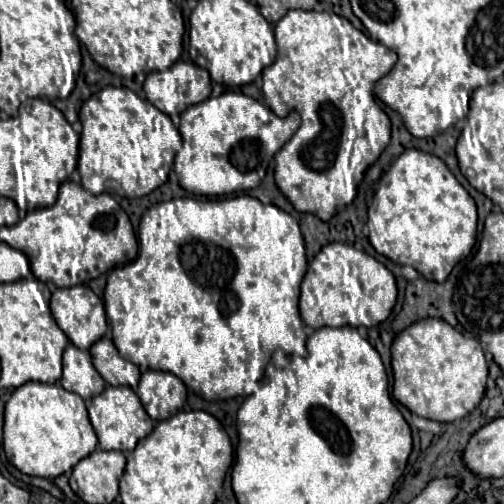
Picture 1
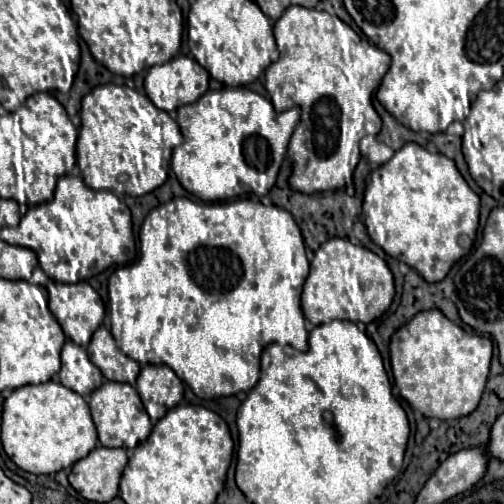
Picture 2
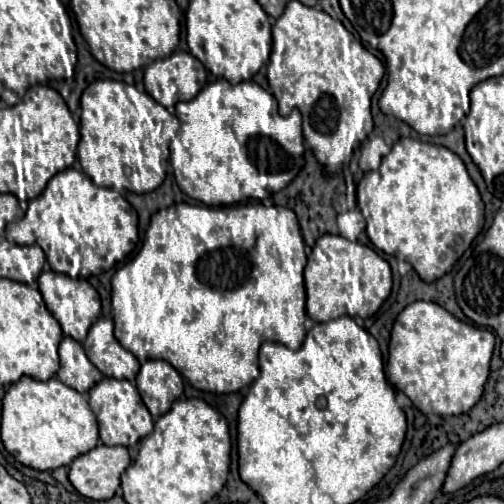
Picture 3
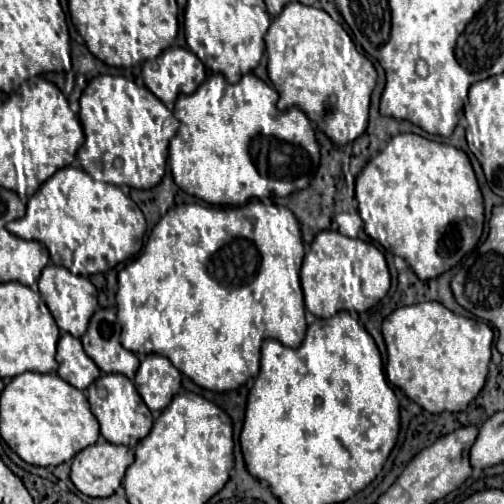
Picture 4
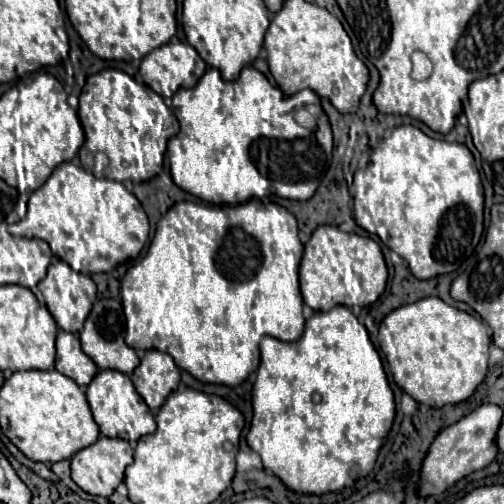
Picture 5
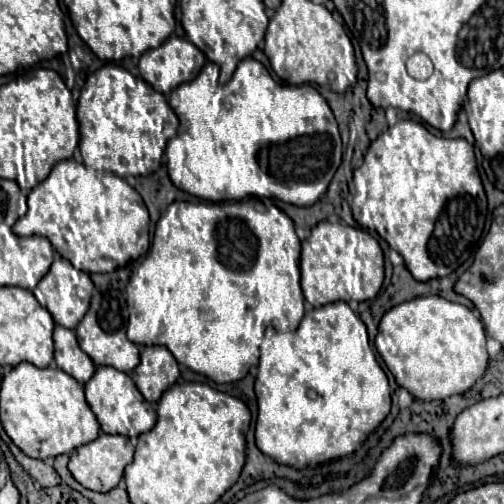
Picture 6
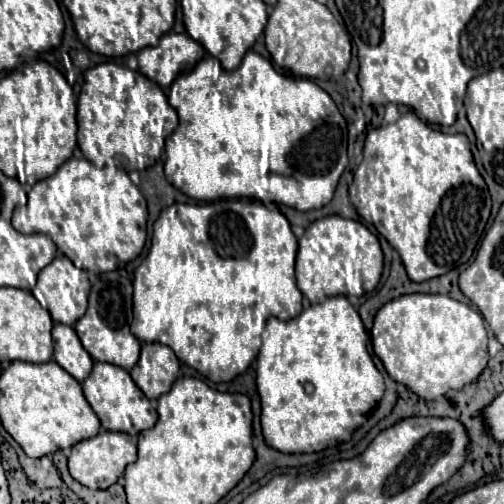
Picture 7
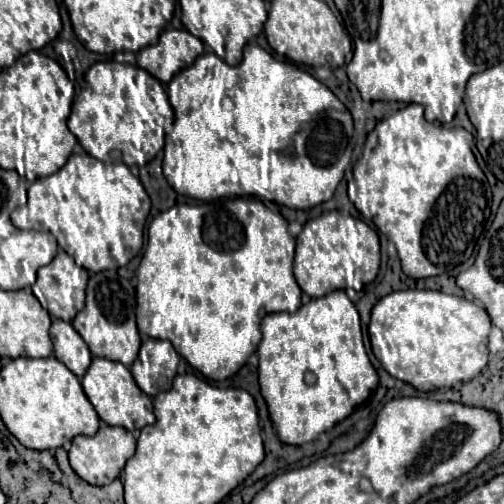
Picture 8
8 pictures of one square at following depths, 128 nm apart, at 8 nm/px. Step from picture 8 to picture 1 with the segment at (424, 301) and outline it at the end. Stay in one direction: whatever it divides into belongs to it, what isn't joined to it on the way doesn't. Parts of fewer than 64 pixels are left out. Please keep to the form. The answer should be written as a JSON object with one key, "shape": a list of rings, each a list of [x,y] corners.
{"shape":[[[424,318],[410,324],[392,342],[394,398],[410,412],[436,420],[454,422],[470,414],[482,400],[488,378],[488,364],[480,342],[452,328],[442,318]]]}

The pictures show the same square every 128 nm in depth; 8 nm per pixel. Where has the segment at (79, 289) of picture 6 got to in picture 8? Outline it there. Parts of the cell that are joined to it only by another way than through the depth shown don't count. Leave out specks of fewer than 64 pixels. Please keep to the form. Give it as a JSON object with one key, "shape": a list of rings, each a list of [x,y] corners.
{"shape":[[[60,250],[48,266],[42,266],[37,271],[32,292],[38,300],[46,300],[45,309],[52,318],[72,322],[74,316],[84,308],[86,282],[88,272],[78,268],[74,258]]]}

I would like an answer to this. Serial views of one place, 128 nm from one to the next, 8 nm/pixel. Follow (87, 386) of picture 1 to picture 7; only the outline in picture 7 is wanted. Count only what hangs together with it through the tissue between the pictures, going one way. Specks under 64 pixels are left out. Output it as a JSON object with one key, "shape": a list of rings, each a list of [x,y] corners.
{"shape":[[[54,324],[52,326],[52,340],[54,340],[54,360],[72,374],[78,382],[84,382],[92,372],[94,360],[84,350],[80,338],[76,336],[72,326]]]}

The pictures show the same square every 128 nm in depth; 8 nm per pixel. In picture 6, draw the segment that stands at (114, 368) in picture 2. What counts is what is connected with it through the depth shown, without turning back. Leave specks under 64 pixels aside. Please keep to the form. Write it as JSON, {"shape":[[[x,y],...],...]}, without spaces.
{"shape":[[[96,290],[90,302],[90,310],[76,328],[78,344],[96,366],[112,366],[120,368],[120,372],[132,372],[132,368],[136,368],[140,362],[140,355],[138,346],[126,338],[126,326],[128,326],[128,308],[124,294],[120,290],[106,290],[106,292]]]}

